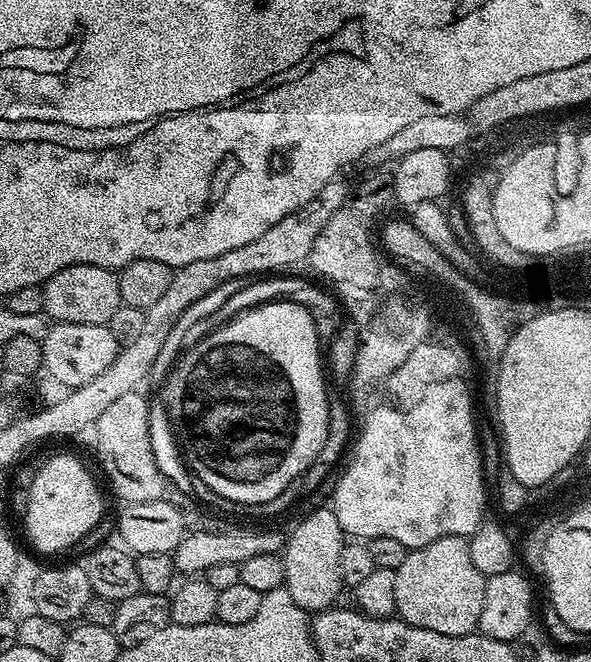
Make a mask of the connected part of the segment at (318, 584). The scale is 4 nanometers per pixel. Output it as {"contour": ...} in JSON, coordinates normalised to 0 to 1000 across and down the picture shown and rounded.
{"contour":[[[560,766],[535,767],[516,785],[501,792],[494,805],[486,805],[477,832],[481,849],[481,881],[479,887],[491,891],[491,903],[504,909],[504,915],[523,927],[547,924],[550,918],[560,918],[570,911],[575,893],[585,888],[582,869],[579,867],[579,831],[585,820],[585,811],[579,795],[569,778],[562,775]]]}

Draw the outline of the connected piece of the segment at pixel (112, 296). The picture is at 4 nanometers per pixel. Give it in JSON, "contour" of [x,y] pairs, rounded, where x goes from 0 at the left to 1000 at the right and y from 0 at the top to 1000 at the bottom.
{"contour":[[[127,399],[98,408],[71,431],[74,471],[83,485],[98,489],[137,489],[166,492],[183,489],[206,459],[203,418],[188,405]]]}

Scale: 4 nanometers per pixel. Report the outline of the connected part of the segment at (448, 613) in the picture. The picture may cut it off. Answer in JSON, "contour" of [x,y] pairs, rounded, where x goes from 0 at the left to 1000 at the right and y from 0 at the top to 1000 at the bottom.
{"contour":[[[750,810],[712,828],[692,832],[687,849],[667,864],[668,929],[704,949],[734,952],[756,961],[797,961],[812,947],[822,872],[795,844],[795,825],[783,810]]]}

